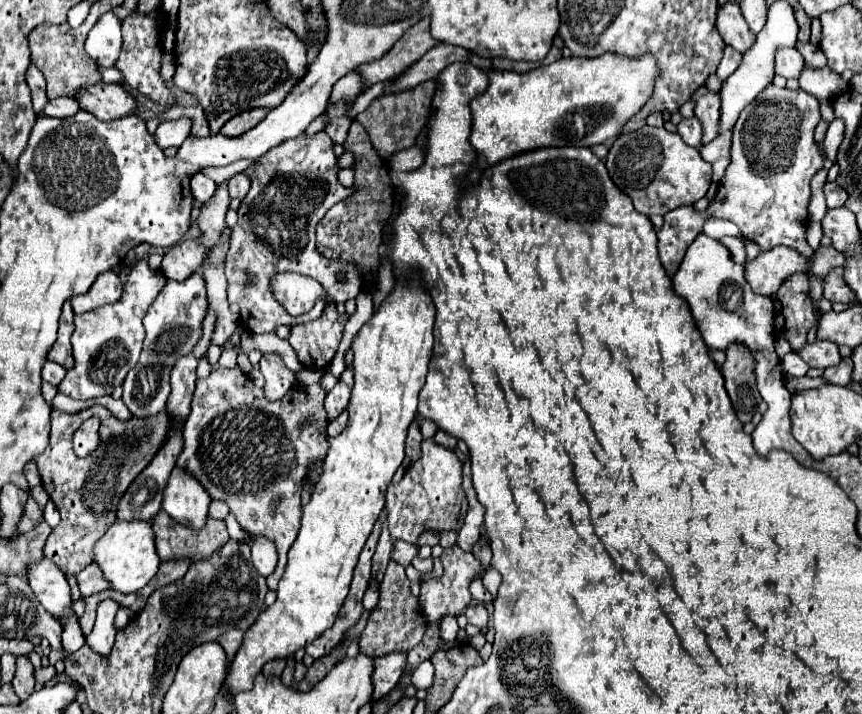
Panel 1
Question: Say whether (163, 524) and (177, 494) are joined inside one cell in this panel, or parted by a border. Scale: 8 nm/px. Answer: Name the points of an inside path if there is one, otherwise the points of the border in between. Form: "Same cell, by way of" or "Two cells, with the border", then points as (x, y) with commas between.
Two cells, with the border (162, 510), (165, 510), (166, 514), (169, 514), (177, 523), (190, 527), (196, 532), (204, 529), (207, 519), (210, 518)

